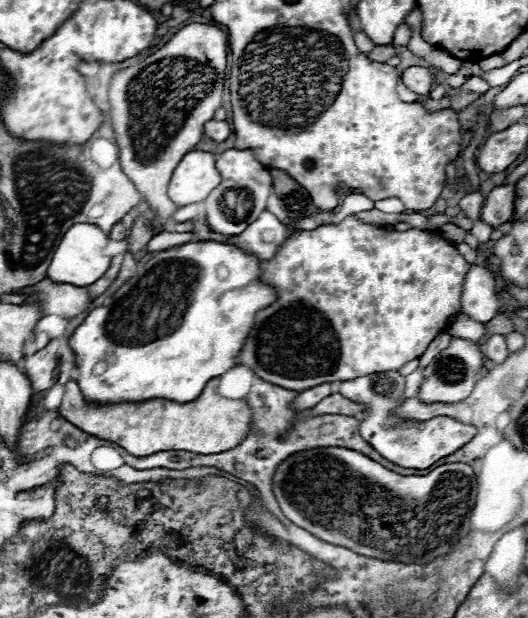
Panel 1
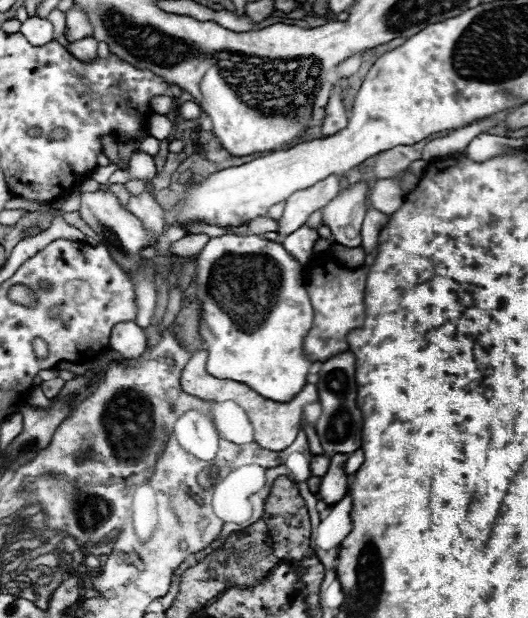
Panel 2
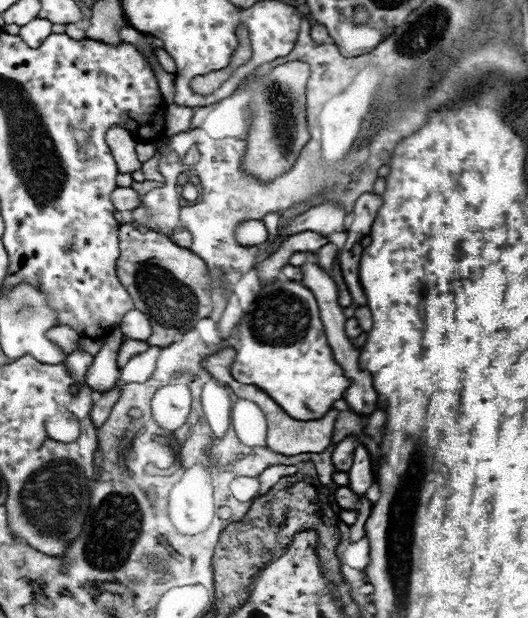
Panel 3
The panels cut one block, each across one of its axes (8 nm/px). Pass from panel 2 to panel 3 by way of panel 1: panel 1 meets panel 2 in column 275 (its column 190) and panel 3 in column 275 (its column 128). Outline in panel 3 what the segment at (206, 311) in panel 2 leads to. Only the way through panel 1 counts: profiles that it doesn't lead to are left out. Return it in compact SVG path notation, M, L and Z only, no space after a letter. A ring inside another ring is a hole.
M272 280L260 290L260 296L250 306L252 310L240 318L236 356L230 366L234 380L242 384L252 384L264 390L288 416L296 420L318 420L332 408L332 404L342 398L350 380L342 374L342 368L334 362L330 346L324 336L324 326L320 320L318 304L314 294L294 280Z

